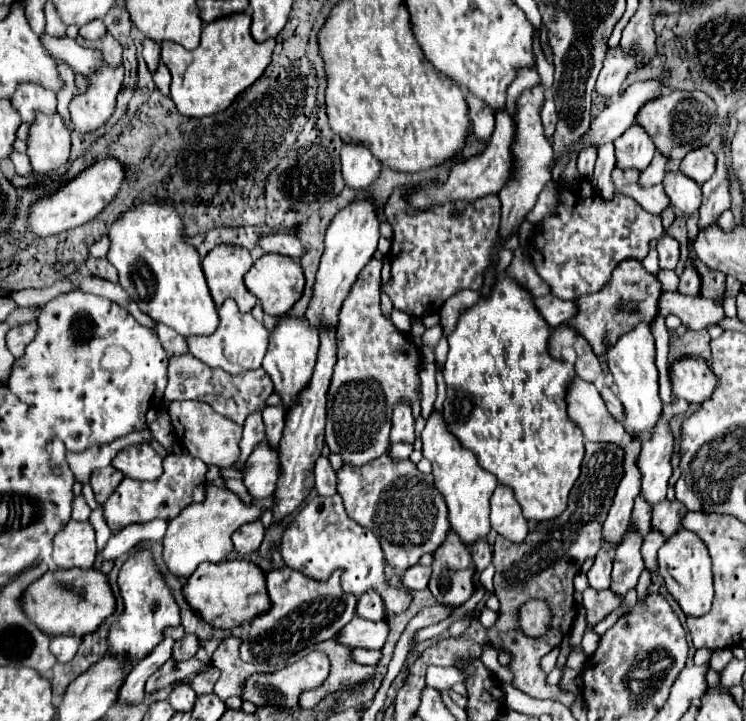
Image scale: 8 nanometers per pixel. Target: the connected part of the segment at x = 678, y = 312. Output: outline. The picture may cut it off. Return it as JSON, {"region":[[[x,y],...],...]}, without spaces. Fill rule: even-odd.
{"region":[[[664,292],[658,300],[658,314],[678,316],[682,324],[692,332],[718,326],[726,318],[718,302],[706,300],[702,296],[684,296],[680,292]]]}

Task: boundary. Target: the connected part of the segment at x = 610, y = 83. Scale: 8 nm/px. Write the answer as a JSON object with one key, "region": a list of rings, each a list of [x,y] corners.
{"region":[[[620,48],[610,50],[604,60],[604,68],[600,70],[600,76],[596,80],[594,92],[598,96],[602,96],[602,100],[606,100],[606,104],[610,104],[610,100],[618,96],[618,90],[620,90],[626,74],[632,68],[634,68],[634,60],[624,58]]]}

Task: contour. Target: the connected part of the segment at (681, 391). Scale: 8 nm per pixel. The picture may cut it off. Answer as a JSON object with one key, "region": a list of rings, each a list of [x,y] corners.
{"region":[[[680,358],[670,366],[670,384],[674,398],[702,404],[716,386],[716,376],[702,358]]]}

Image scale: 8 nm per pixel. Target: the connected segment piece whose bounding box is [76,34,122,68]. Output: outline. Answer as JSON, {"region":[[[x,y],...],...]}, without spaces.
{"region":[[[106,34],[102,40],[94,40],[94,42],[84,40],[84,38],[78,38],[76,42],[78,42],[80,46],[94,48],[94,50],[102,52],[102,60],[104,60],[108,66],[112,66],[112,68],[122,66],[122,46],[120,46],[110,34]]]}

